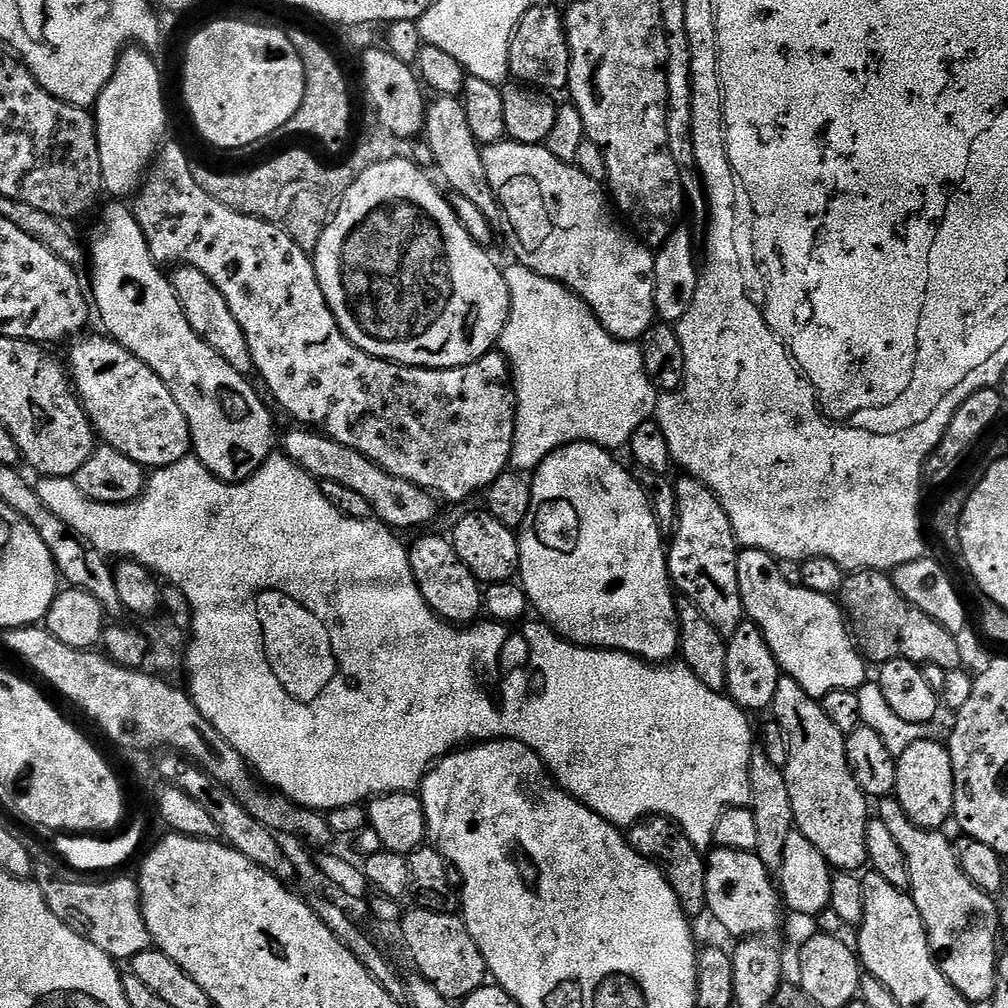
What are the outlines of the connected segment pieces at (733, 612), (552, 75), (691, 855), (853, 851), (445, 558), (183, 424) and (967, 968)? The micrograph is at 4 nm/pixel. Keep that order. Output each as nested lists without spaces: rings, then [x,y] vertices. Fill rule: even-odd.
[[[684,474],[675,481],[676,485],[676,533],[670,538],[668,554],[668,574],[675,591],[685,596],[702,615],[706,622],[718,630],[725,638],[746,619],[742,594],[738,586],[738,558],[740,552],[736,535],[730,526],[722,502],[702,482]]]
[[[537,6],[520,20],[508,55],[508,71],[519,83],[537,90],[567,89],[570,74],[570,48],[561,9]]]
[[[644,816],[641,820],[635,820],[627,825],[626,835],[628,845],[631,846],[642,858],[646,858],[666,878],[666,882],[674,890],[678,902],[684,907],[684,913],[689,918],[705,915],[708,903],[706,902],[706,860],[701,849],[686,838],[684,829],[680,825],[668,819],[667,816]]]
[[[781,675],[778,682],[778,694],[774,694],[774,702],[770,709],[771,715],[774,714],[775,723],[782,726],[784,737],[788,740],[788,761],[784,767],[784,777],[786,778],[786,790],[790,790],[790,806],[792,807],[792,819],[794,821],[795,831],[801,832],[806,838],[810,838],[810,842],[814,842],[814,850],[818,850],[818,854],[822,854],[822,858],[826,858],[826,862],[836,870],[841,872],[859,873],[860,867],[868,864],[868,855],[866,854],[866,826],[870,819],[868,813],[869,797],[864,795],[864,791],[858,786],[858,782],[854,782],[854,774],[848,765],[846,758],[846,746],[844,745],[845,733],[838,730],[838,726],[834,726],[834,722],[830,722],[830,718],[826,718],[826,710],[822,710],[819,699],[810,694],[806,694],[806,690],[802,690],[802,686],[798,686],[798,682],[794,682],[786,675]]]
[[[447,535],[420,536],[408,548],[412,577],[416,579],[422,598],[435,610],[442,620],[457,626],[467,626],[482,612],[482,585],[468,569],[466,562],[458,558],[456,548]]]
[[[107,334],[99,335],[77,339],[66,359],[74,391],[80,397],[97,437],[107,447],[126,454],[126,458],[143,464],[148,470],[189,459],[192,431],[166,382],[117,340]]]
[[[894,798],[881,799],[879,804],[878,819],[890,829],[890,835],[898,842],[906,858],[910,895],[918,906],[918,914],[922,914],[928,945],[937,966],[954,990],[958,990],[958,994],[965,996],[973,1006],[980,1006],[983,1000],[984,1003],[991,1001],[998,963],[996,943],[1000,940],[997,901],[966,878],[953,841],[948,841],[943,831],[913,824]]]

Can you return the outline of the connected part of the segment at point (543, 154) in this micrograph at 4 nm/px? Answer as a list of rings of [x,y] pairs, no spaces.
[[[505,138],[498,144],[487,145],[483,154],[486,178],[490,178],[490,186],[500,204],[503,219],[506,224],[508,220],[512,227],[512,252],[518,263],[565,284],[573,294],[588,303],[590,310],[610,335],[633,342],[644,337],[646,330],[657,319],[654,302],[656,257],[653,249],[637,239],[613,215],[602,185],[594,182],[594,178],[583,176],[573,165],[554,158],[546,146],[541,147],[539,144],[517,144],[515,140]]]

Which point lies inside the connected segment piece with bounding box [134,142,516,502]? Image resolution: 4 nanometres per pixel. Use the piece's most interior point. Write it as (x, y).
(450, 430)

